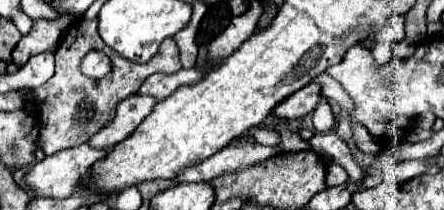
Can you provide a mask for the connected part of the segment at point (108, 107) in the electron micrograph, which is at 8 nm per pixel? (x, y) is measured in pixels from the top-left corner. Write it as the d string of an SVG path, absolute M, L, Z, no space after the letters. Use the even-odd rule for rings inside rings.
M85 19L75 21L65 31L65 35L59 43L59 49L55 51L55 75L45 85L31 91L31 99L37 101L39 111L41 111L39 139L41 139L45 155L53 155L57 151L71 149L71 147L85 143L95 131L99 131L99 127L103 127L105 123L109 123L113 119L115 105L119 101L127 99L129 95L137 93L149 75L177 73L181 69L183 69L183 65L181 65L179 49L177 49L177 43L173 41L173 37L167 37L161 43L159 53L151 59L151 63L147 63L147 65L119 65L119 55L115 55L115 51L111 51L103 43L103 39L99 39L95 21L85 21ZM93 49L103 51L111 59L111 65L113 65L111 71L107 73L107 77L103 77L103 79L91 79L81 73L81 61Z

